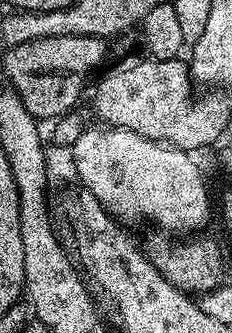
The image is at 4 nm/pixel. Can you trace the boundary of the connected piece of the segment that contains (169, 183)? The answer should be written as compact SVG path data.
M87 127L69 148L69 155L75 160L75 173L83 180L82 188L91 192L120 222L139 221L144 217L156 221L163 231L180 229L183 232L180 234L187 235L202 230L199 228L211 213L211 201L207 198L203 173L188 150L150 141L133 131L98 128Z

